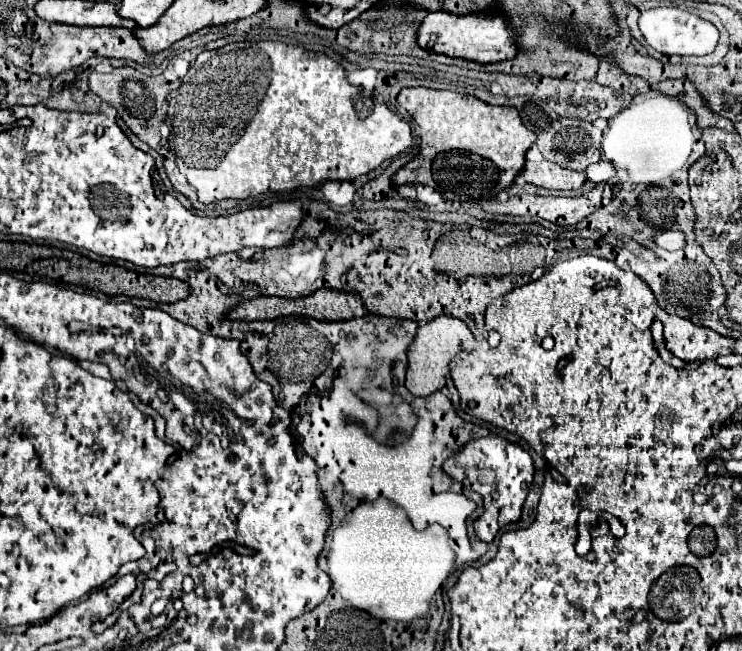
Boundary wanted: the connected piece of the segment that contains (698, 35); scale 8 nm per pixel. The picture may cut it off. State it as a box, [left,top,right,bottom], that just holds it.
[639,7,719,55]

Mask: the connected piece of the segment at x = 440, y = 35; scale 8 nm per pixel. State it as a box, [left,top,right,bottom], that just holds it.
[417,11,517,63]

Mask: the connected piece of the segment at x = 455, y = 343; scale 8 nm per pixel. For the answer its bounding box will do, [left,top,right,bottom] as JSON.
[405,317,475,397]

